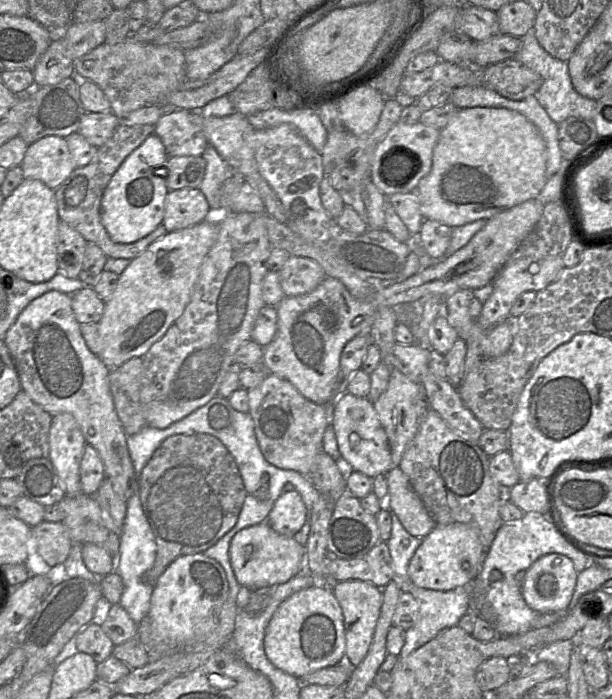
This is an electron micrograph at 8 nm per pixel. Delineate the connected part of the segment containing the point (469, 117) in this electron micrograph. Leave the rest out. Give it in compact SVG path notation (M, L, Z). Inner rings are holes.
M472 107L459 109L449 123L440 130L439 139L433 150L431 171L419 182L416 193L419 197L421 213L424 219L439 221L450 227L462 226L479 219L488 220L496 214L537 198L547 182L547 147L538 128L518 111L503 107Z

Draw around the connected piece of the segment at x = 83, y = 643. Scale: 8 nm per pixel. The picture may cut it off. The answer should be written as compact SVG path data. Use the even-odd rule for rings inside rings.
M89 623L76 634L76 650L91 655L97 664L112 655L114 644L101 625Z

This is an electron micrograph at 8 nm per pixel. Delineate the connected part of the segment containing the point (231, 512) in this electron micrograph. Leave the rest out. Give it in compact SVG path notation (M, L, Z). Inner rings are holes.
M204 433L176 434L167 437L143 467L138 479L138 495L157 546L154 564L141 580L155 587L158 578L176 558L203 553L235 526L246 489L234 457L217 437Z

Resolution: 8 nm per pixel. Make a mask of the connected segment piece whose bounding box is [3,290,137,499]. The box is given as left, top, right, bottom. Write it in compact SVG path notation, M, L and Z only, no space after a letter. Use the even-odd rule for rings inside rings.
M51 290L32 300L8 329L3 341L18 374L21 390L52 417L60 413L71 414L86 443L97 451L104 466L104 474L114 491L125 499L129 498L131 493L137 491L137 479L127 448L127 435L116 413L109 387L110 369L86 346L80 324L72 311L71 295Z

